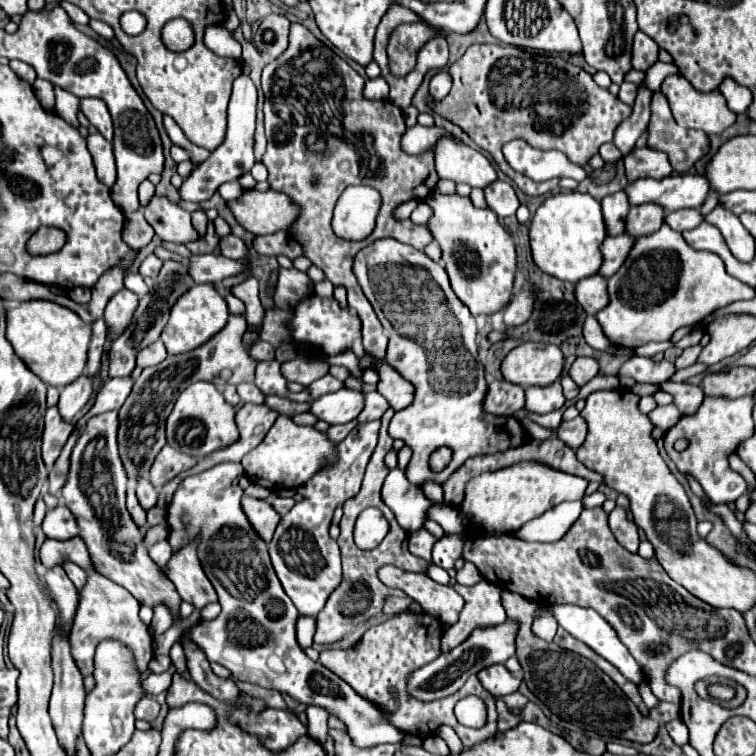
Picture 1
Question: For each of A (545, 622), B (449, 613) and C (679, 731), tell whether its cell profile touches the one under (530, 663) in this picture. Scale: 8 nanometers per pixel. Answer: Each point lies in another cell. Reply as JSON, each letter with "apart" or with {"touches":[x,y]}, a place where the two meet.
{"A":{"touches":[534,633]},"B":"apart","C":{"touches":[671,720]}}

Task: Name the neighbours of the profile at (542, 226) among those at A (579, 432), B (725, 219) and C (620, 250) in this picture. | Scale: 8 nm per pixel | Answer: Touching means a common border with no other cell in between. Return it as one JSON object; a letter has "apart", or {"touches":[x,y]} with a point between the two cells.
{"A":"apart","B":"apart","C":{"touches":[601,254]}}

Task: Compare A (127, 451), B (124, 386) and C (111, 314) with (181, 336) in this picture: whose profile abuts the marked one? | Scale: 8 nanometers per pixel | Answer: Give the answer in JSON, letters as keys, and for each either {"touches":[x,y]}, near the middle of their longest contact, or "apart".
{"A":{"touches":[203,342]},"B":"apart","C":"apart"}

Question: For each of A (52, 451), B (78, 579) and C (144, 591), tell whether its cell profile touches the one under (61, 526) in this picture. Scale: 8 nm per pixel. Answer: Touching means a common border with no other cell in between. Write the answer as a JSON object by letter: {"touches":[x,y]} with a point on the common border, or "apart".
{"A":"apart","B":"apart","C":{"touches":[73,515]}}

